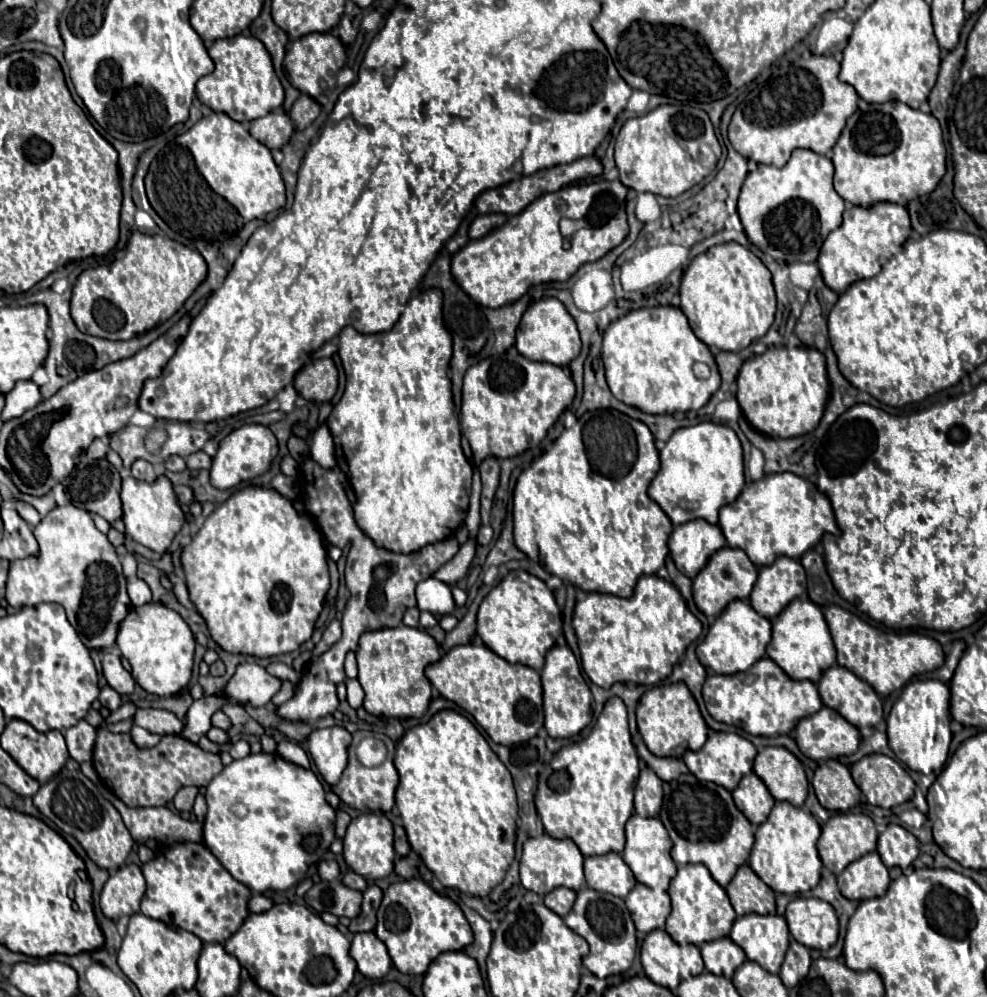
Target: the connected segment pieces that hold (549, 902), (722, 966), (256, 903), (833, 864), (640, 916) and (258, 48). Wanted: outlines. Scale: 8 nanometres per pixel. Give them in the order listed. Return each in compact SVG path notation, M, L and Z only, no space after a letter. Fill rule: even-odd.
M556 888L550 894L546 894L544 904L552 912L556 912L558 916L566 916L572 910L574 900L576 900L576 892L574 890L570 890L570 888Z
M718 938L700 946L706 970L716 976L732 978L734 970L746 960L746 954L730 938Z
M252 894L248 900L248 910L250 912L266 912L268 908L272 908L272 900L262 896L262 894Z
M836 812L822 826L822 836L820 836L816 848L818 848L822 864L830 872L840 874L850 862L862 858L868 852L874 852L876 850L876 840L878 840L878 832L876 832L874 822L868 816L864 816L862 813L854 814L846 812L843 814L843 812Z
M636 884L634 890L626 896L628 910L638 932L652 932L664 928L664 922L670 914L670 896L666 892L656 892L644 884Z
M238 34L236 38L216 40L208 54L216 68L196 84L196 96L202 104L214 112L228 114L236 122L252 122L282 106L284 90L274 74L268 50L260 44L260 40L249 34Z

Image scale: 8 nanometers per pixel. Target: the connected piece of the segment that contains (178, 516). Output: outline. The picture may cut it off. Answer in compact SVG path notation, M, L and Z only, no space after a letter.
M162 474L156 482L142 482L132 476L122 480L122 504L124 504L124 524L126 524L126 538L140 542L142 546L162 554L178 534L184 524L184 512L178 506L176 494L172 490L172 482Z

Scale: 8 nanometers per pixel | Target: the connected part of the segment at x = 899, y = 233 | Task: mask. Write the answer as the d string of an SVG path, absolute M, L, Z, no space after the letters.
M878 202L866 210L854 204L846 204L844 220L840 228L836 228L834 232L826 236L820 248L820 256L816 260L822 272L824 284L834 292L842 292L856 280L876 276L882 268L882 262L900 252L910 232L912 232L912 226L910 226L910 218L904 206Z

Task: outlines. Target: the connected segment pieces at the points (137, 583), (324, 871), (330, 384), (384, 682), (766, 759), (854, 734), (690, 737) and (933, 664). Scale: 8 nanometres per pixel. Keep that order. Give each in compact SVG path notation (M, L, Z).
M130 578L128 580L128 596L130 596L134 606L144 606L144 604L148 604L152 600L148 584L144 580L140 580L140 578Z
M322 860L320 864L318 864L318 876L322 878L322 880L336 880L338 878L338 874L340 874L340 870L338 870L338 864L334 862L334 860Z
M318 358L296 374L294 388L312 402L330 402L338 390L338 368L332 358Z
M398 626L376 632L366 632L360 638L358 650L358 682L364 688L364 710L374 716L420 718L428 710L432 686L424 676L424 668L440 660L436 640L422 628Z
M768 746L754 760L754 774L766 784L778 802L802 806L808 794L808 780L800 760L786 748Z
M822 706L816 714L798 722L794 740L804 756L820 762L854 754L860 744L860 732L838 712Z
M684 682L654 686L640 698L636 710L638 731L642 734L644 744L656 756L676 756L682 758L684 752L698 752L706 738L708 726L698 710L698 704Z
M830 606L828 610L824 610L824 618L836 646L838 664L868 682L880 696L888 696L894 690L904 688L912 676L932 672L944 664L942 646L934 638L928 638L924 634L884 632L840 606Z

